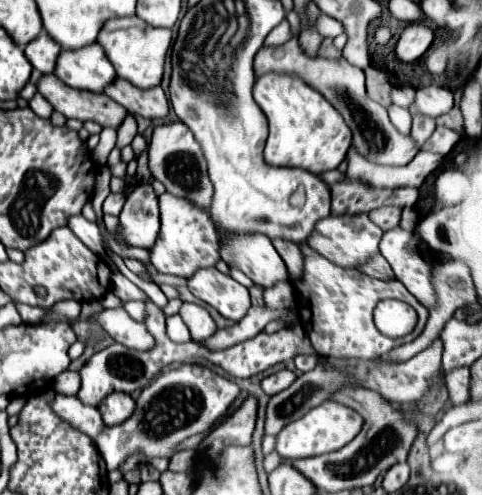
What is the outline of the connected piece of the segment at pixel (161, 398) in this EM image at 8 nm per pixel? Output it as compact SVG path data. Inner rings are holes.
M183 363L169 371L163 371L163 375L159 375L149 387L141 391L133 417L129 417L129 421L125 421L123 425L105 425L95 407L83 405L77 397L61 393L57 393L53 399L53 411L61 419L71 421L75 429L81 429L85 435L95 439L97 449L107 463L107 469L115 471L135 451L143 451L147 455L147 461L151 457L169 459L177 443L191 435L209 431L213 423L225 415L229 405L237 399L239 391L241 389L237 387L237 383L217 375L205 365Z

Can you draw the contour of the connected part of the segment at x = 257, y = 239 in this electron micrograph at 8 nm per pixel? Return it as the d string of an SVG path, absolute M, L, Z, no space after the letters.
M231 235L221 241L221 259L237 265L255 285L267 289L277 281L289 281L289 271L265 235Z

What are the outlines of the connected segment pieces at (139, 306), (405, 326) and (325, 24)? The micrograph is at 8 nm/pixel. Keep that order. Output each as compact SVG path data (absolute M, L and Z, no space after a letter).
M125 301L125 311L139 323L145 321L145 303L143 301Z
M385 299L375 307L375 325L383 335L403 337L413 331L417 313L411 305L395 299Z
M321 13L321 17L317 17L317 31L323 35L323 37L337 37L339 33L343 33L343 25L333 19L333 17L327 17Z

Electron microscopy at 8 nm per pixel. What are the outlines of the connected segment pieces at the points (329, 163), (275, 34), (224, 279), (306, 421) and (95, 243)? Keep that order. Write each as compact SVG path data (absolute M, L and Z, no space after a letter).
M281 73L257 77L253 97L269 119L269 139L265 145L265 161L269 165L299 167L321 175L345 161L345 153L351 147L351 129L345 125L341 113L299 77Z
M283 19L283 21L267 35L265 45L281 45L281 43L285 43L285 41L291 39L289 35L291 35L291 27L289 27L289 23Z
M217 267L193 273L193 277L189 277L189 291L231 321L245 317L245 311L251 307L249 289L241 287L231 275L221 273Z
M325 401L319 407L311 409L307 415L303 415L301 419L285 425L281 429L281 433L277 435L275 449L283 459L323 455L329 451L337 451L339 447L345 447L349 441L355 439L355 435L361 431L361 427L363 427L363 417L355 409L345 407L337 401Z
M75 215L69 219L69 229L93 251L93 253L105 253L103 247L103 239L101 239L101 231L97 227L97 223L87 221L83 215Z

